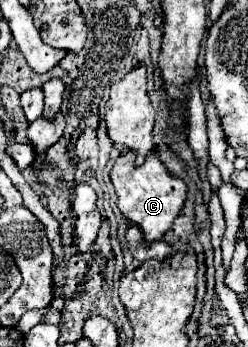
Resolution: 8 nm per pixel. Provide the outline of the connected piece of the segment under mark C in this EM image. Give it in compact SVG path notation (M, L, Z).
M131 151L121 155L111 169L111 183L117 193L119 211L129 223L139 225L147 243L157 241L173 225L187 199L187 185L181 179L171 177L155 153L149 153L141 167L135 167L135 155Z

